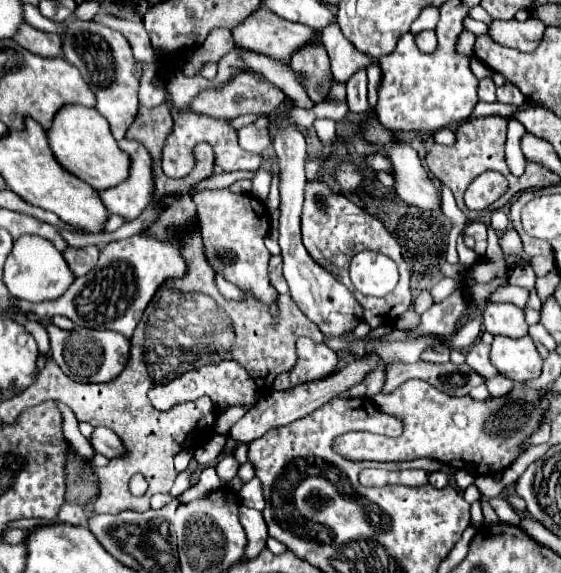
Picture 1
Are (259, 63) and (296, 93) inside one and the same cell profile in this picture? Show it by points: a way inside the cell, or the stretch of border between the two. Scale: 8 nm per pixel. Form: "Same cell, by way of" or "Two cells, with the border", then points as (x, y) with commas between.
Same cell, by way of (279, 75)

